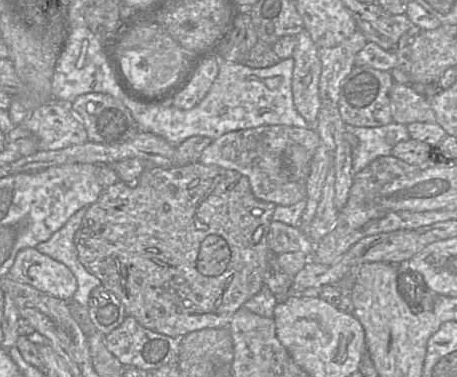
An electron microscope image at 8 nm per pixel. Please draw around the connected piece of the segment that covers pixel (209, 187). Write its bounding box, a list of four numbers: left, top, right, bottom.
[74,162,276,340]

